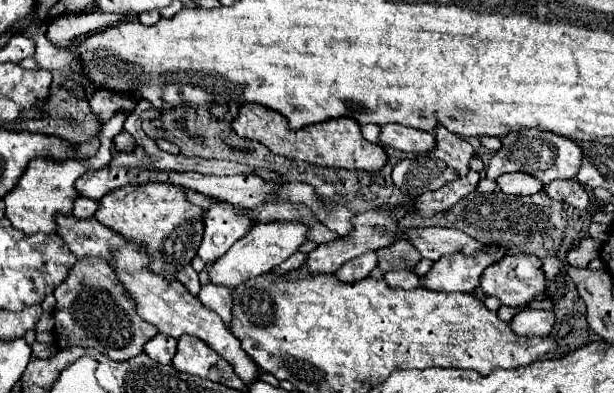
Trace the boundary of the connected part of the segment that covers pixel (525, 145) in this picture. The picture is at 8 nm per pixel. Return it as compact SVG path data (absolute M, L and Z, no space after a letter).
M523 128L519 132L509 132L501 140L501 148L493 154L487 164L487 178L499 178L505 172L525 172L549 184L557 178L575 178L581 164L581 148L575 140L559 136L555 132L543 132L539 128Z

